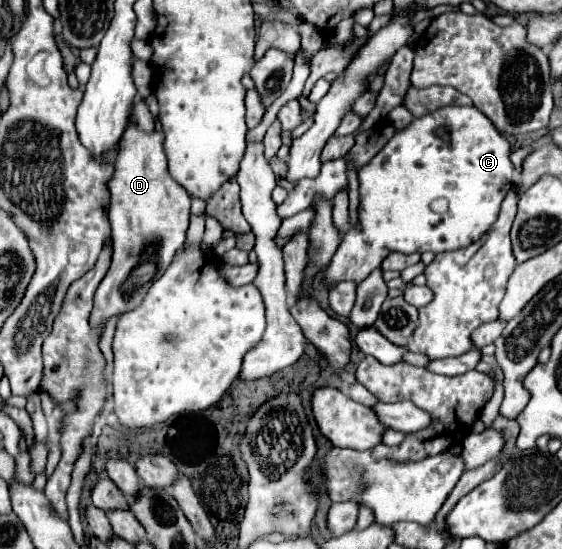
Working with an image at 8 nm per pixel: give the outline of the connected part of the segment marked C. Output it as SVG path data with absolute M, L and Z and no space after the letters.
M442 107L430 115L418 117L406 129L398 131L388 143L386 151L396 151L394 165L386 177L364 183L364 169L358 173L360 207L358 221L364 237L374 247L386 247L398 253L442 253L466 247L478 241L494 225L500 203L512 185L510 143L500 135L492 121L474 107Z

